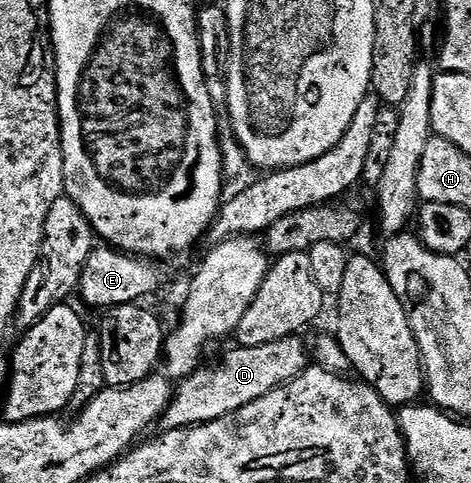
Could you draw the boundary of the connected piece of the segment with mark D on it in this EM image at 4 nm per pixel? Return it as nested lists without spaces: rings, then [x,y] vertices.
[[[294,335],[284,337],[278,341],[272,341],[271,343],[263,343],[259,347],[247,347],[246,345],[233,347],[233,350],[218,365],[213,365],[210,369],[208,367],[198,369],[197,372],[184,378],[176,386],[173,400],[170,401],[165,412],[159,418],[159,425],[162,425],[160,428],[165,431],[170,429],[188,429],[190,425],[202,425],[208,421],[214,421],[220,417],[227,416],[229,413],[239,411],[239,407],[243,407],[247,403],[267,395],[273,389],[287,384],[288,381],[293,381],[307,368],[311,361],[310,350],[307,348],[307,345],[300,341],[301,339],[300,336]]]

